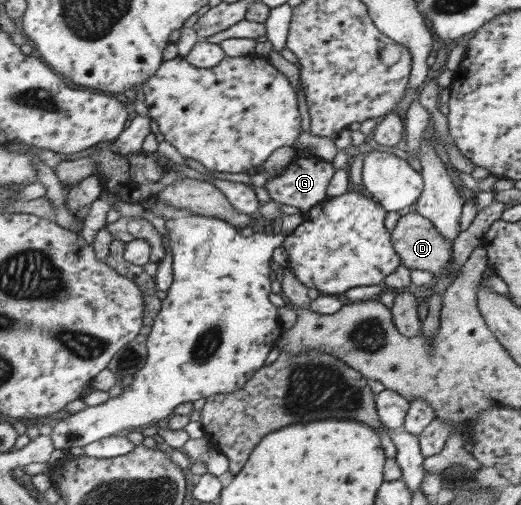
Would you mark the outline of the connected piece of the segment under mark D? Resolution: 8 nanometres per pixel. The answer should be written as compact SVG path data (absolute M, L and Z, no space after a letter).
M416 212L400 215L394 224L391 237L395 252L399 253L402 264L409 270L428 270L435 280L445 277L448 273L453 274L453 280L459 275L460 269L453 272L449 268L452 241L440 236L427 218Z

